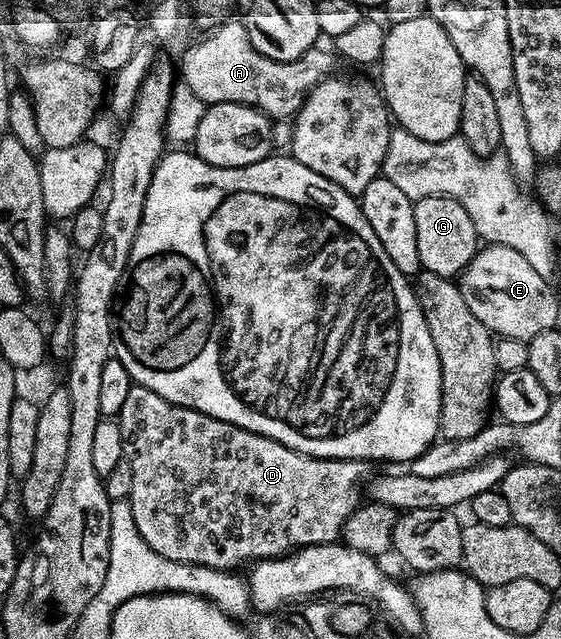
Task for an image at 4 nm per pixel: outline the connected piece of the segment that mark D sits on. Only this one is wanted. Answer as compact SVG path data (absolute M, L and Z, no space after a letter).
M131 386L129 397L119 410L117 422L121 429L123 457L129 461L129 465L133 469L133 489L129 502L133 509L133 521L137 521L137 533L141 533L141 537L145 537L145 545L149 545L149 549L153 549L153 553L161 553L161 557L169 557L169 561L209 565L213 569L235 571L246 559L251 559L250 561L276 559L278 555L298 551L300 547L316 547L334 543L342 536L345 521L360 507L361 500L365 495L365 484L373 475L370 462L361 459L318 459L312 455L294 451L269 437L258 435L249 429L241 429L229 421L209 417L192 407L182 407L171 403L165 397L153 393L153 389L148 387Z

